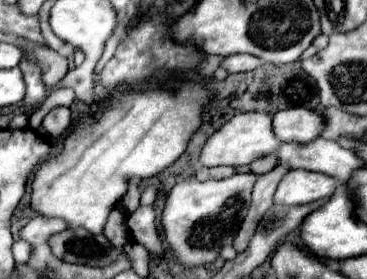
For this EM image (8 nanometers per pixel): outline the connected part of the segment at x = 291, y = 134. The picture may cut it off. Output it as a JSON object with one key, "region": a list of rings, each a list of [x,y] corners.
{"region":[[[287,108],[273,114],[273,132],[281,142],[309,142],[321,132],[321,114],[307,108]]]}

